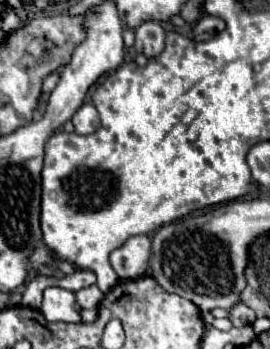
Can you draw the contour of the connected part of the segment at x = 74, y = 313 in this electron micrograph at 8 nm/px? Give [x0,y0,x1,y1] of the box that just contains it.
[40,287,80,323]

